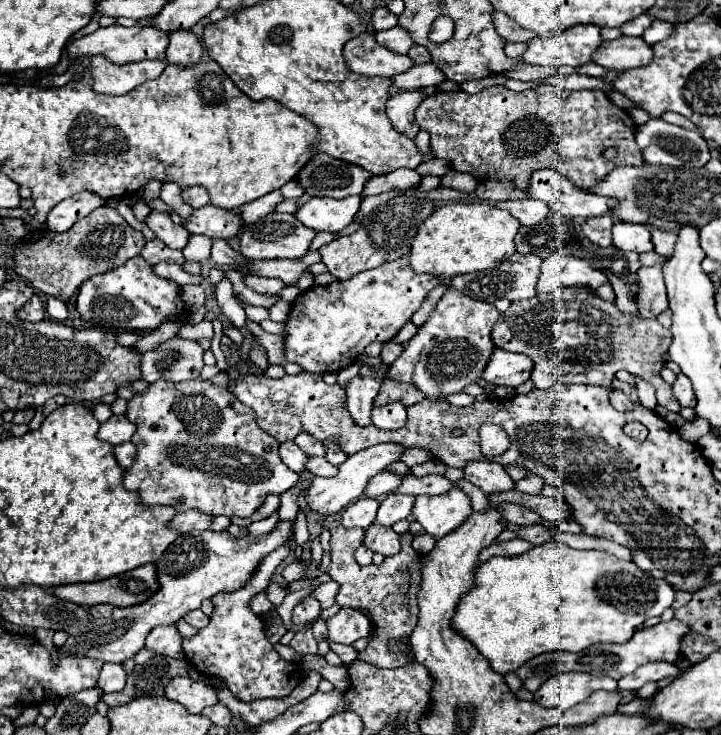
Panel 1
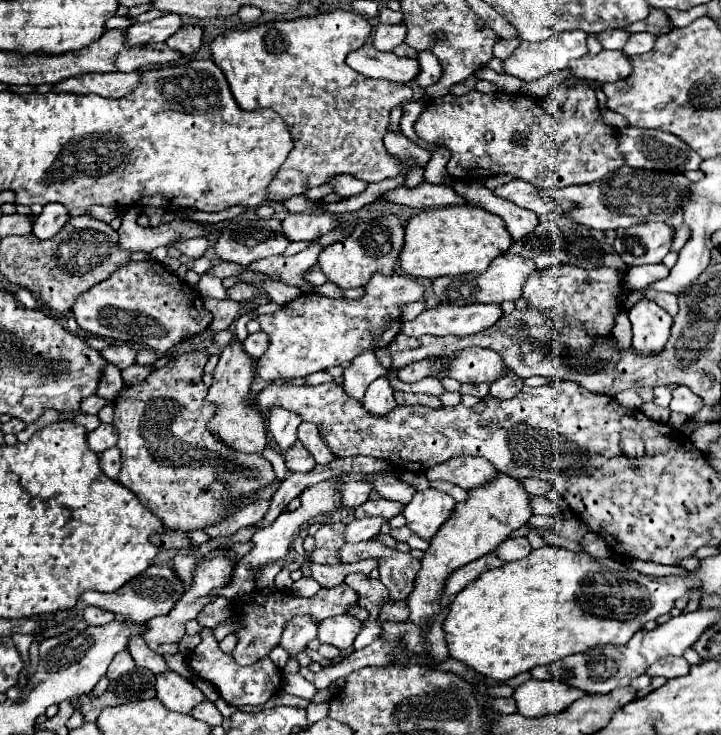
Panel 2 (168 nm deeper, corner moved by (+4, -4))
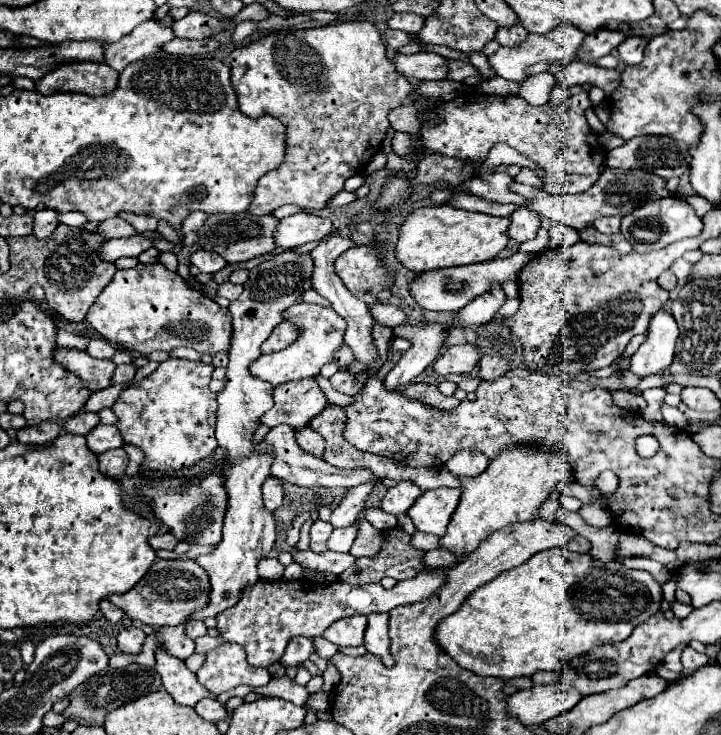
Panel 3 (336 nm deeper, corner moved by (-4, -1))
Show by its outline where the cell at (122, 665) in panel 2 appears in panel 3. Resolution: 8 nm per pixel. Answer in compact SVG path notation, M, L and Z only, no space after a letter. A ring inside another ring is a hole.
M138 626L122 628L118 634L118 650L124 654L140 654L144 640L146 640L146 634L142 632L142 628Z

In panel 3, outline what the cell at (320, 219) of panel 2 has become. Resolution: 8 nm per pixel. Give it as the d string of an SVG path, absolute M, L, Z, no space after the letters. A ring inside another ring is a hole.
M298 212L284 220L274 234L276 246L292 248L302 246L306 242L320 242L332 232L332 222L328 218L320 218L310 212Z

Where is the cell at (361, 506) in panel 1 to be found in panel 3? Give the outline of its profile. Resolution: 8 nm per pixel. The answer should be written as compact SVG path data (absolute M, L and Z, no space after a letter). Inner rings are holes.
M398 482L394 488L388 488L386 496L380 502L380 508L388 514L404 514L408 508L416 502L416 498L422 494L422 490L412 482Z

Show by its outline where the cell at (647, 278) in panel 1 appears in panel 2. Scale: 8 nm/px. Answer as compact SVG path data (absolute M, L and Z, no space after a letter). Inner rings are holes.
M648 299L638 301L630 313L632 321L632 349L636 355L652 357L662 353L672 327L672 317L658 307L656 303L650 303Z

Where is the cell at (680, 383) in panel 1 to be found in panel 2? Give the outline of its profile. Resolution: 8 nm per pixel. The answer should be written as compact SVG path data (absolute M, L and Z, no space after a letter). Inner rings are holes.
M676 387L672 391L672 403L670 403L670 411L676 411L676 413L684 413L684 415L694 415L698 413L700 409L704 407L702 399L692 393L688 387Z

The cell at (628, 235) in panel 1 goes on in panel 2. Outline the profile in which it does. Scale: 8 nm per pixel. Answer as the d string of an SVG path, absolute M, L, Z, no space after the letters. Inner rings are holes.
M638 223L616 231L614 249L630 267L662 263L672 247L672 239L674 227L668 223Z

